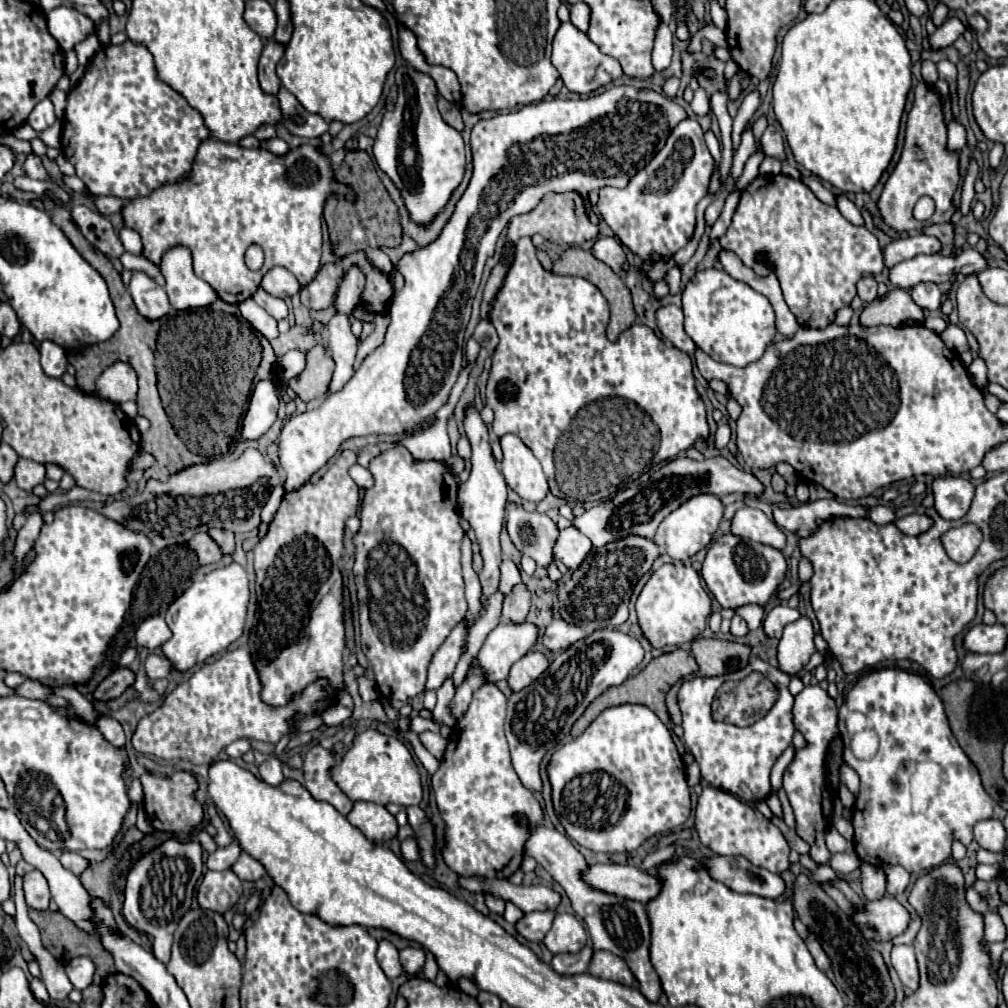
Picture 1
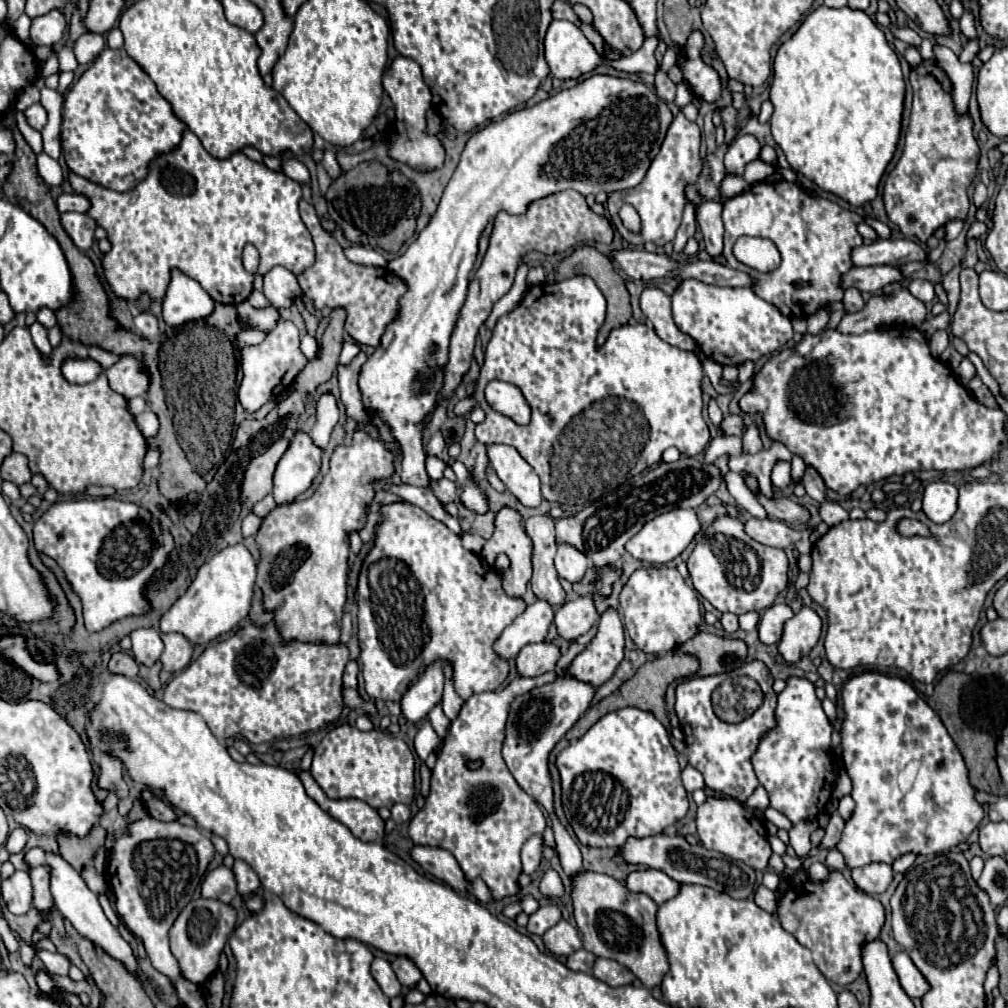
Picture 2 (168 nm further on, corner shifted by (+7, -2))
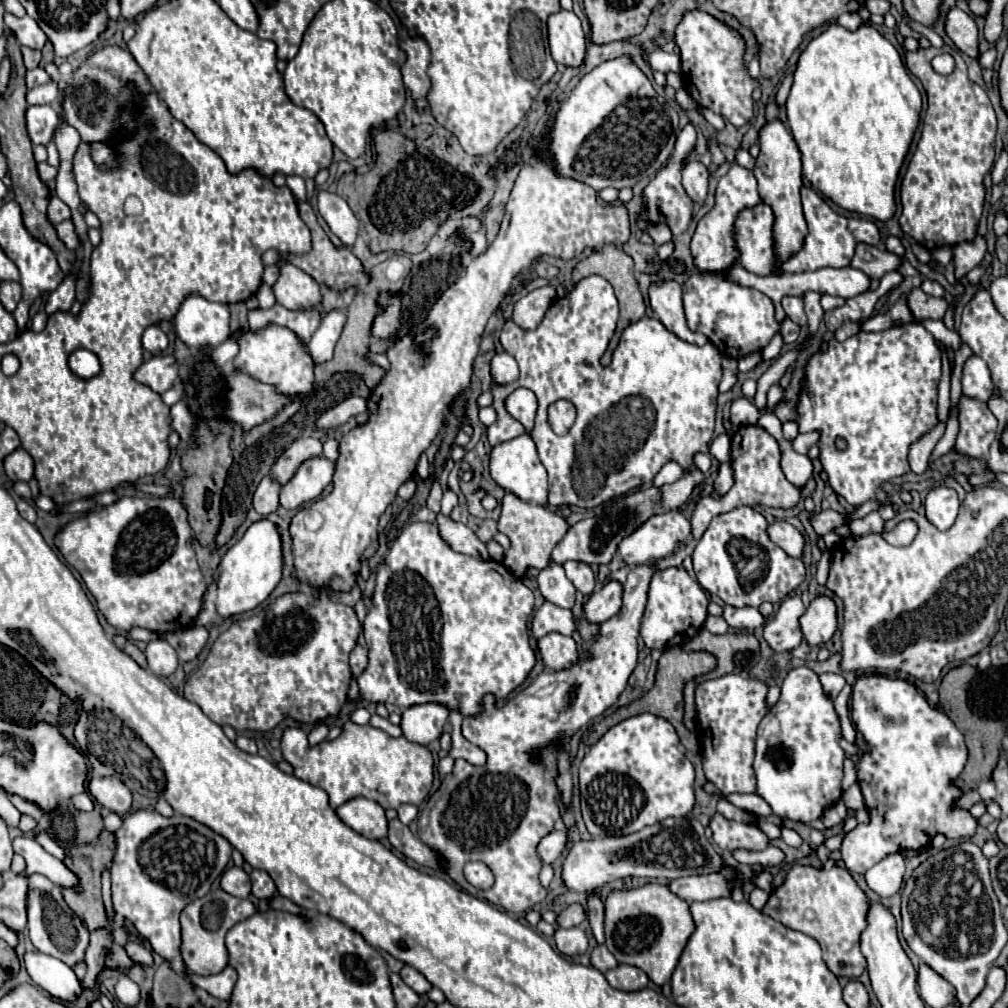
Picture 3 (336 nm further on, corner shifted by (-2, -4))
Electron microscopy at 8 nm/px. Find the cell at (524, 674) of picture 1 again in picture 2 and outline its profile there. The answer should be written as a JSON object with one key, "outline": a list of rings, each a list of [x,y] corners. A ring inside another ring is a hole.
{"outline":[[[547,641],[529,643],[517,655],[517,671],[523,677],[537,677],[547,671],[553,671],[559,661],[559,647]]]}

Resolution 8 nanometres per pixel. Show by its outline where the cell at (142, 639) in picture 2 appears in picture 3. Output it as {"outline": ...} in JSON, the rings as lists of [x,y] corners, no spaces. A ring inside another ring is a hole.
{"outline":[[[162,639],[150,641],[144,653],[148,659],[148,669],[158,677],[168,677],[178,667],[178,655],[176,655],[174,647]]]}

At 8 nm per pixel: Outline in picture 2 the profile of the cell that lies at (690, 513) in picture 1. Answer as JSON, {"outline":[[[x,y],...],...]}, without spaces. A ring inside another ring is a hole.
{"outline":[[[673,509],[673,511],[667,511],[663,515],[657,515],[651,521],[647,521],[643,525],[643,529],[627,541],[625,549],[631,553],[633,559],[647,561],[647,563],[667,563],[667,561],[675,559],[693,541],[693,537],[699,533],[699,529],[701,529],[701,523],[693,509]]]}

